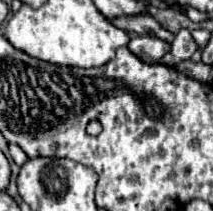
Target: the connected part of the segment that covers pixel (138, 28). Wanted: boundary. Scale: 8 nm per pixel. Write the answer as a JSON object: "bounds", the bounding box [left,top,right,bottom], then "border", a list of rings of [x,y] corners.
{"bounds":[108,16,174,42],"border":[[[130,16],[130,20],[108,20],[110,24],[114,24],[116,28],[124,30],[124,32],[134,32],[134,34],[150,34],[150,36],[156,36],[156,38],[162,38],[162,40],[168,40],[172,42],[174,36],[164,30],[152,16]]]}

